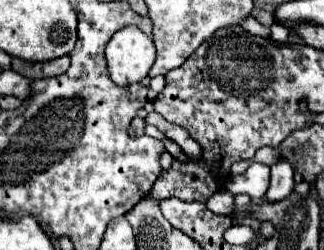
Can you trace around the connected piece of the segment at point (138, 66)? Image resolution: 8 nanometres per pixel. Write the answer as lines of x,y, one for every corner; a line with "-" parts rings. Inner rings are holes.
123,28
109,40
105,58
111,80
117,86
129,86
149,74
155,62
155,46
139,28

